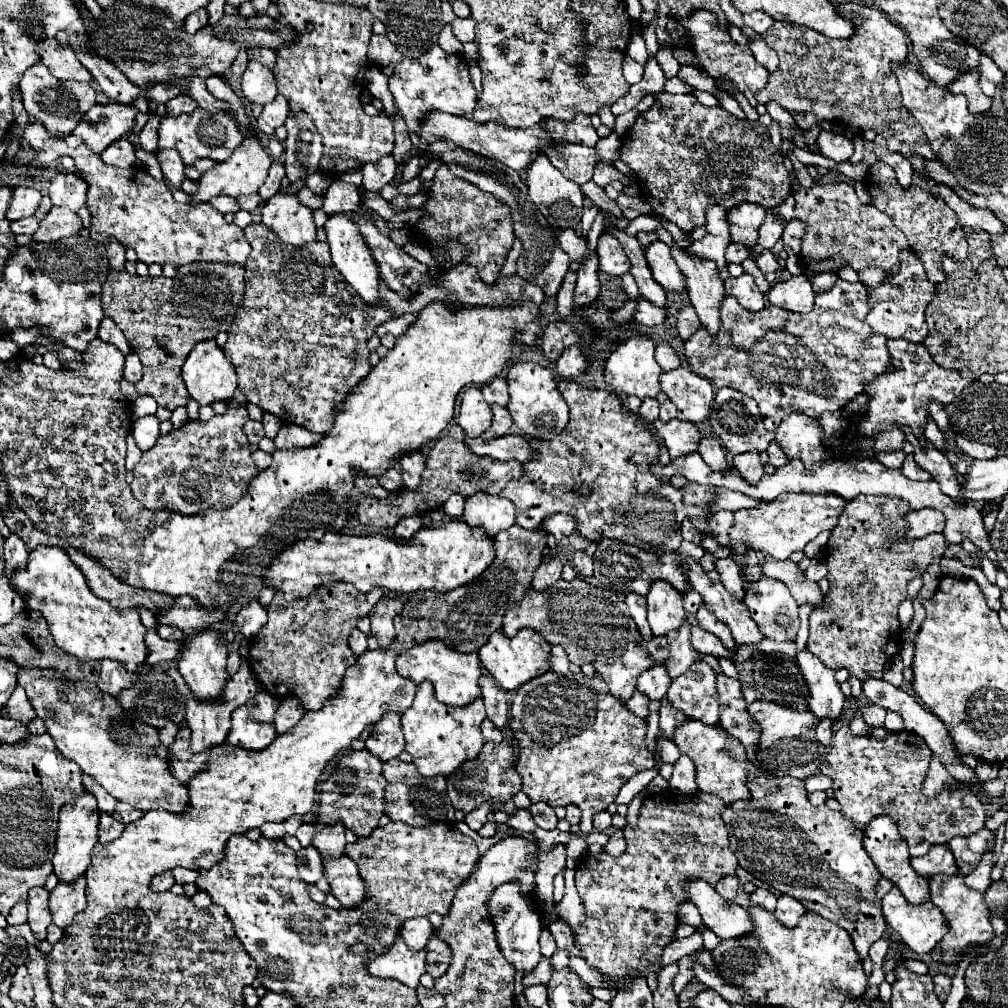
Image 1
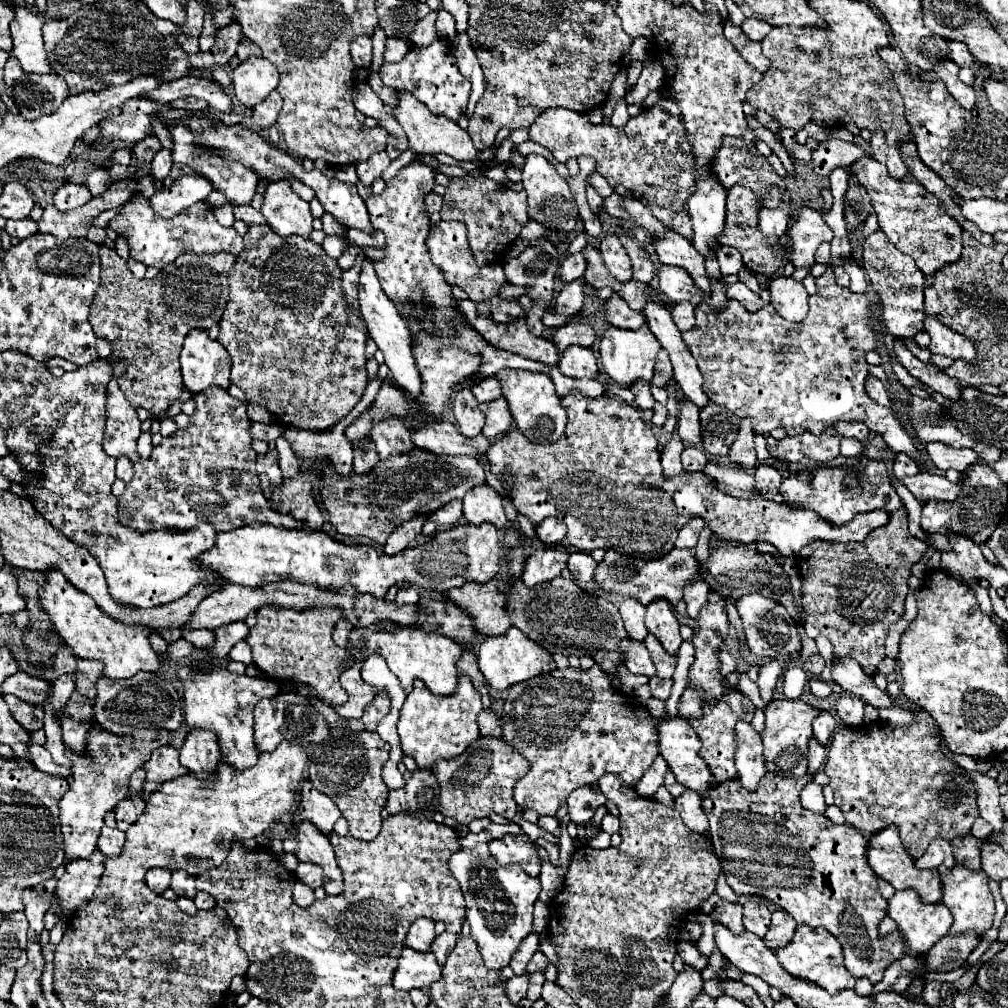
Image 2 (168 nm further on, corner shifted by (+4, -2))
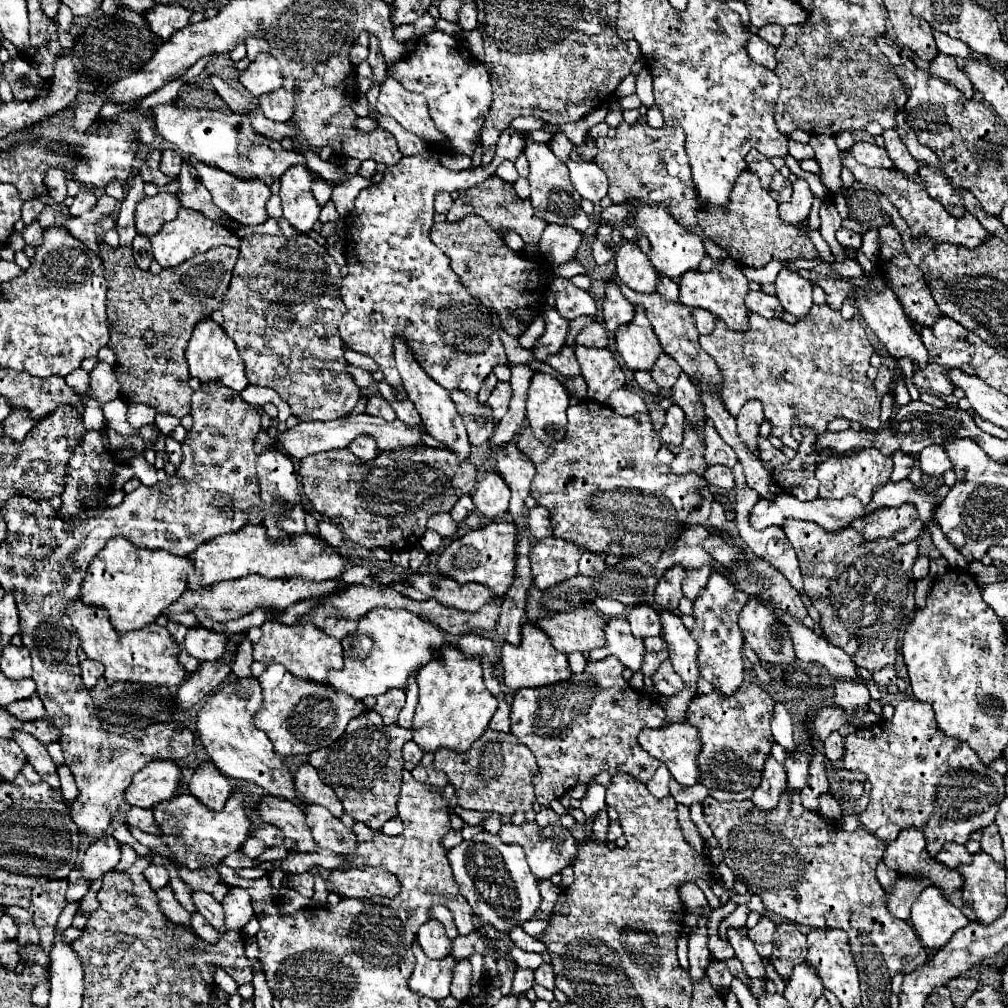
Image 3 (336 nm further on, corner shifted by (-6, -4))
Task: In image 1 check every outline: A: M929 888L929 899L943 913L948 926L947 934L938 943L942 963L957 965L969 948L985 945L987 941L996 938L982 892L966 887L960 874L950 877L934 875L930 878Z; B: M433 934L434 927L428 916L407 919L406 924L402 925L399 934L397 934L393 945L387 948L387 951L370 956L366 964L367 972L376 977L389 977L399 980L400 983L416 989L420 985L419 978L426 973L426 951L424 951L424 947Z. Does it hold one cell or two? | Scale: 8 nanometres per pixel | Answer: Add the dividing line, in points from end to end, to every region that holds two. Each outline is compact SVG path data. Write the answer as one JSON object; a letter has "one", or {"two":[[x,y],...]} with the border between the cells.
{"A":"one","B":{"two":[[399,933],[403,942],[411,950],[423,950]]}}

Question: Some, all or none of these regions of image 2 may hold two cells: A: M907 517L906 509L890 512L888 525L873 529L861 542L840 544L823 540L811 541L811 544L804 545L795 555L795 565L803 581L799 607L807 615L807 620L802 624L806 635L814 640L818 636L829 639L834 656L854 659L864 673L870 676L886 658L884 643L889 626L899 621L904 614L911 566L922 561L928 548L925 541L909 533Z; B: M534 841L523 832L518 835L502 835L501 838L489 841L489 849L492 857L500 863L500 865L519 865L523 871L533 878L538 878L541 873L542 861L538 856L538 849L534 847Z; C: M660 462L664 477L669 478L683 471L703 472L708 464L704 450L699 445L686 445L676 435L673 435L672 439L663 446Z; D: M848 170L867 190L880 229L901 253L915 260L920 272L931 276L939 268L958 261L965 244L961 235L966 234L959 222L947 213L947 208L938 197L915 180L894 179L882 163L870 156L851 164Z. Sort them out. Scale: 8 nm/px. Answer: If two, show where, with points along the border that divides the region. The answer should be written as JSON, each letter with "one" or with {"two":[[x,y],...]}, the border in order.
{"A":"one","B":"one","C":{"two":[[687,445],[680,455],[681,466],[684,470]]},"D":"one"}

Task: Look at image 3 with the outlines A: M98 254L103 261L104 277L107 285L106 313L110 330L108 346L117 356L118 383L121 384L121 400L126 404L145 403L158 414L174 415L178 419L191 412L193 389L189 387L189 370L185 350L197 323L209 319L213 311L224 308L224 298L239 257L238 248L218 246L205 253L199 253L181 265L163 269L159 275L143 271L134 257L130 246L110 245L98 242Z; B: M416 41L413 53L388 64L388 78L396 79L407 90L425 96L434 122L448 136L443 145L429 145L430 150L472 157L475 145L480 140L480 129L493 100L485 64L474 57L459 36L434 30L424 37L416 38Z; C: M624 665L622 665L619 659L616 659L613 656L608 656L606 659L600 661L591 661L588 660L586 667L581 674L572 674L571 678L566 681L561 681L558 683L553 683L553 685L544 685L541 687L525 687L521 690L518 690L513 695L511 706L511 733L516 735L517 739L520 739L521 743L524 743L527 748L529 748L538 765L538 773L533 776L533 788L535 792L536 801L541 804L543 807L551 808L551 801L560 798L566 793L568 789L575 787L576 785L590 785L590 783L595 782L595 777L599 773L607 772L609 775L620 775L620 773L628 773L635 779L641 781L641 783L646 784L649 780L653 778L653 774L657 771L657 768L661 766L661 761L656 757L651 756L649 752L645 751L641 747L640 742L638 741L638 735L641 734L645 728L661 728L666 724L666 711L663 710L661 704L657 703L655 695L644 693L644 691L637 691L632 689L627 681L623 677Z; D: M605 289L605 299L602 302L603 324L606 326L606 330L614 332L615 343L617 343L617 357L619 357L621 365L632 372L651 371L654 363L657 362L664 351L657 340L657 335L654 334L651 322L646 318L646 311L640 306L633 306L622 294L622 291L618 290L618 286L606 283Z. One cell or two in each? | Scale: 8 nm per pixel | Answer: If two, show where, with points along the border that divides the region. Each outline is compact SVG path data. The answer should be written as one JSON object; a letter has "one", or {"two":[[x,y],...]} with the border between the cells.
{"A":"one","B":"one","C":"one","D":{"two":[[635,306],[632,320],[620,325],[613,331]]}}

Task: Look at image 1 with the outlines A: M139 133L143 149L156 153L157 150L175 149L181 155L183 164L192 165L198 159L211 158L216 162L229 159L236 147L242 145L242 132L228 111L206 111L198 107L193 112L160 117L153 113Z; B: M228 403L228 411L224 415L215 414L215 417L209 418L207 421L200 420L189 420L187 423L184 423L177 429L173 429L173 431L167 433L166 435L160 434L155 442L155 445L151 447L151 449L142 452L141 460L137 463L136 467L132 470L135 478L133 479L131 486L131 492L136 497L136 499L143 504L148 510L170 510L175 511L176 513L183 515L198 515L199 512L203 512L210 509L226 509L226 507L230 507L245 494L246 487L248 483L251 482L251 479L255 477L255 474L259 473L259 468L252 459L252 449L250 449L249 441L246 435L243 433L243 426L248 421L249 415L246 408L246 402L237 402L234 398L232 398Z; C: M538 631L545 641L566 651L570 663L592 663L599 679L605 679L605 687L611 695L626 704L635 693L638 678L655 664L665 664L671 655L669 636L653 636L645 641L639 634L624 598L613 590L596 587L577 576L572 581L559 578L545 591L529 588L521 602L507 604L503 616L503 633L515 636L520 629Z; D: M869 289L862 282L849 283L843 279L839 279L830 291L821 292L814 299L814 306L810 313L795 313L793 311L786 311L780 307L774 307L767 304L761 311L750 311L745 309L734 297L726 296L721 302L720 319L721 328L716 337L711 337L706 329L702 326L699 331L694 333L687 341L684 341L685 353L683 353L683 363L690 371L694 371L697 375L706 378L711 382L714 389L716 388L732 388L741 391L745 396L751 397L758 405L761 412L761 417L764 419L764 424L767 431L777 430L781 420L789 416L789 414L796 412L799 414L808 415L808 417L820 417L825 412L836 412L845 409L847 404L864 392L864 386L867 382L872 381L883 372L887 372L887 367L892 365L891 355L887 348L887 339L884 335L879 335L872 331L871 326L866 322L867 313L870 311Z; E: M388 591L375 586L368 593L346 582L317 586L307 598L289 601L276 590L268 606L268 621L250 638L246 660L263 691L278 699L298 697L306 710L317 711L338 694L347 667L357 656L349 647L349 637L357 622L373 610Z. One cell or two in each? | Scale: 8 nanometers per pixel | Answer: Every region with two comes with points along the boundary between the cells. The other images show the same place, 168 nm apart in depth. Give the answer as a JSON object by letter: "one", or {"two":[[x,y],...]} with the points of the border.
{"A":{"two":[[162,118],[156,130],[156,145],[158,149]]},"B":"one","C":"one","D":"one","E":"one"}

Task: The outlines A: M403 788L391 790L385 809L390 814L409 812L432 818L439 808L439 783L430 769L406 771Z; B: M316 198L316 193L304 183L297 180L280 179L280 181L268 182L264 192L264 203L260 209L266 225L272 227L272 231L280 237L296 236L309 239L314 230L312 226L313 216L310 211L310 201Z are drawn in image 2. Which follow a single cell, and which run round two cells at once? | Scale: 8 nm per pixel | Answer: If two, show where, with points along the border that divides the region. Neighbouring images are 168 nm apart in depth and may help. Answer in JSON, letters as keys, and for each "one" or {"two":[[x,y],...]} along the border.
{"A":"one","B":{"two":[[290,180],[291,187],[304,200],[309,202]]}}

